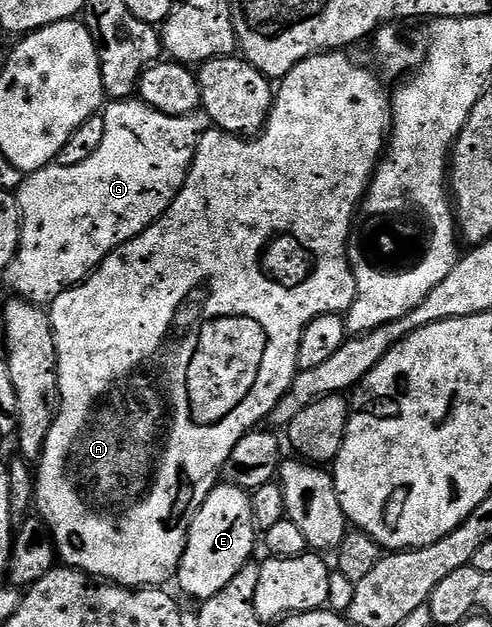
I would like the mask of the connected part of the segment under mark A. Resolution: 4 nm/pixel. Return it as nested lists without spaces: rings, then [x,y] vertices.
[[[342,50],[329,51],[318,55],[310,55],[305,61],[301,61],[296,67],[282,79],[275,91],[275,103],[271,106],[271,112],[267,118],[267,124],[263,126],[262,131],[254,137],[244,137],[242,135],[230,135],[228,131],[212,129],[204,133],[201,141],[197,145],[197,153],[193,157],[193,165],[187,174],[185,185],[181,193],[173,201],[173,205],[167,212],[160,217],[156,223],[149,225],[137,237],[133,237],[125,245],[115,248],[111,254],[98,269],[91,272],[84,282],[71,287],[65,293],[61,293],[56,299],[52,299],[49,304],[49,314],[53,333],[55,334],[55,348],[59,362],[57,370],[59,372],[59,411],[55,414],[53,429],[49,431],[49,437],[45,439],[45,449],[43,456],[37,460],[37,474],[35,475],[35,507],[37,508],[38,518],[43,519],[49,525],[51,536],[55,542],[55,550],[58,558],[66,566],[76,567],[78,571],[83,571],[87,575],[93,575],[97,579],[102,579],[108,583],[120,583],[123,587],[163,587],[167,582],[176,578],[179,570],[179,562],[183,556],[183,550],[187,544],[187,534],[189,525],[193,517],[201,509],[205,497],[220,482],[221,472],[225,461],[229,461],[229,453],[250,431],[256,430],[259,423],[268,418],[271,410],[279,404],[281,397],[286,391],[291,390],[291,382],[299,374],[299,346],[301,337],[309,325],[322,315],[343,315],[355,300],[355,274],[351,272],[351,264],[347,262],[348,239],[351,236],[353,224],[356,220],[357,212],[367,193],[367,186],[371,184],[371,179],[375,175],[375,170],[379,167],[379,161],[385,154],[385,148],[389,142],[391,134],[391,100],[389,91],[383,88],[383,83],[367,67],[362,67],[359,63],[354,63],[350,59],[350,54]]]

